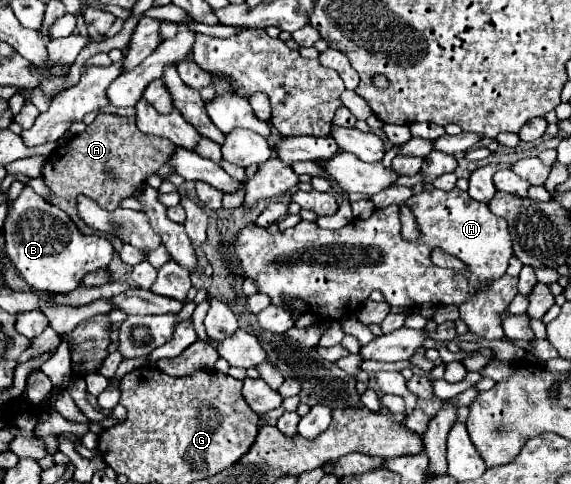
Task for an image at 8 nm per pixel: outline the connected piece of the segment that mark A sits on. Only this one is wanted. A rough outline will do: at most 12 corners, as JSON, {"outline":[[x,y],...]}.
{"outline":[[100,113],[48,155],[46,201],[116,209],[176,145]]}

